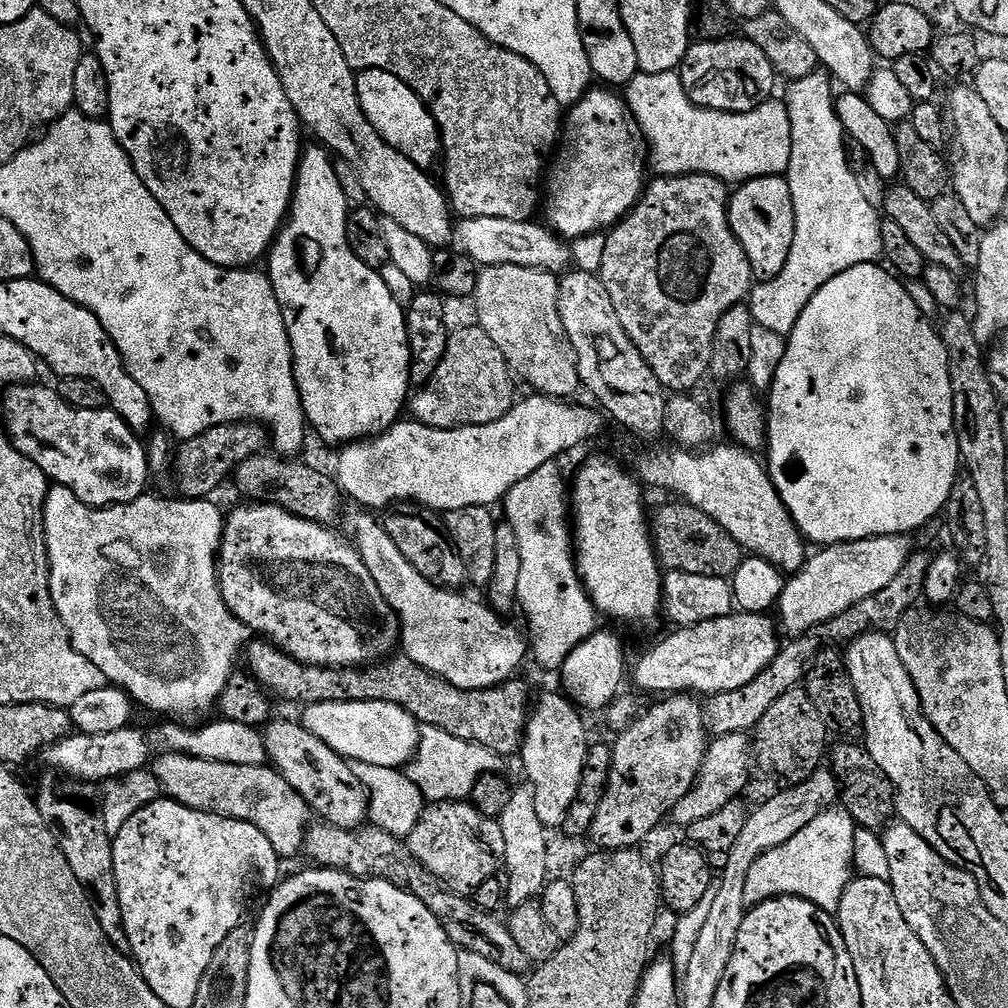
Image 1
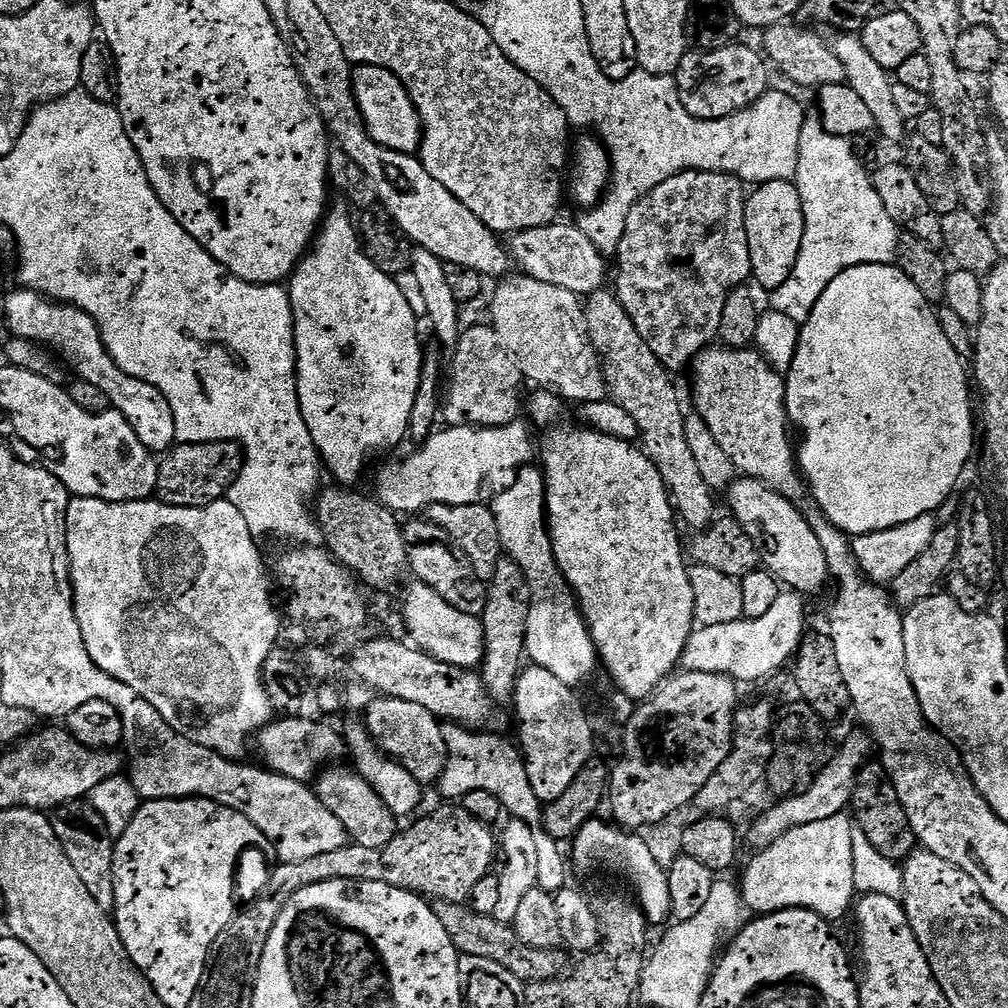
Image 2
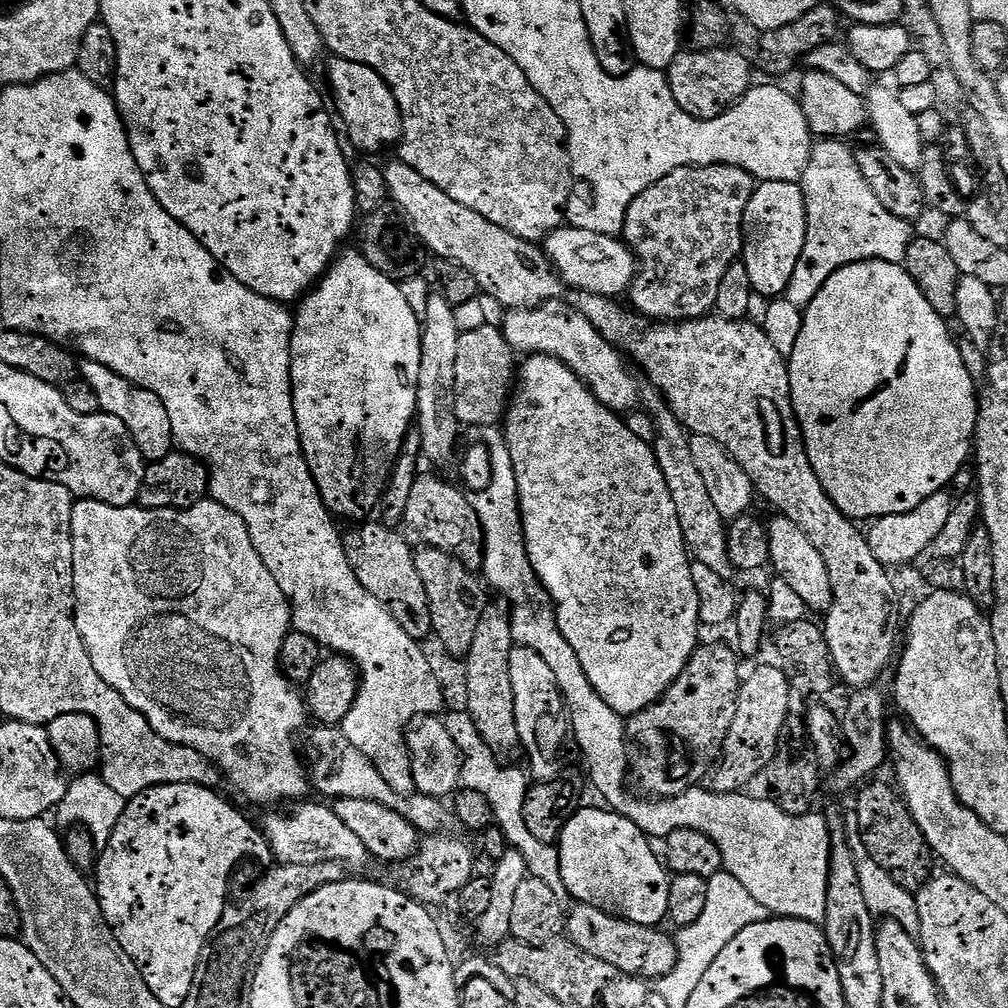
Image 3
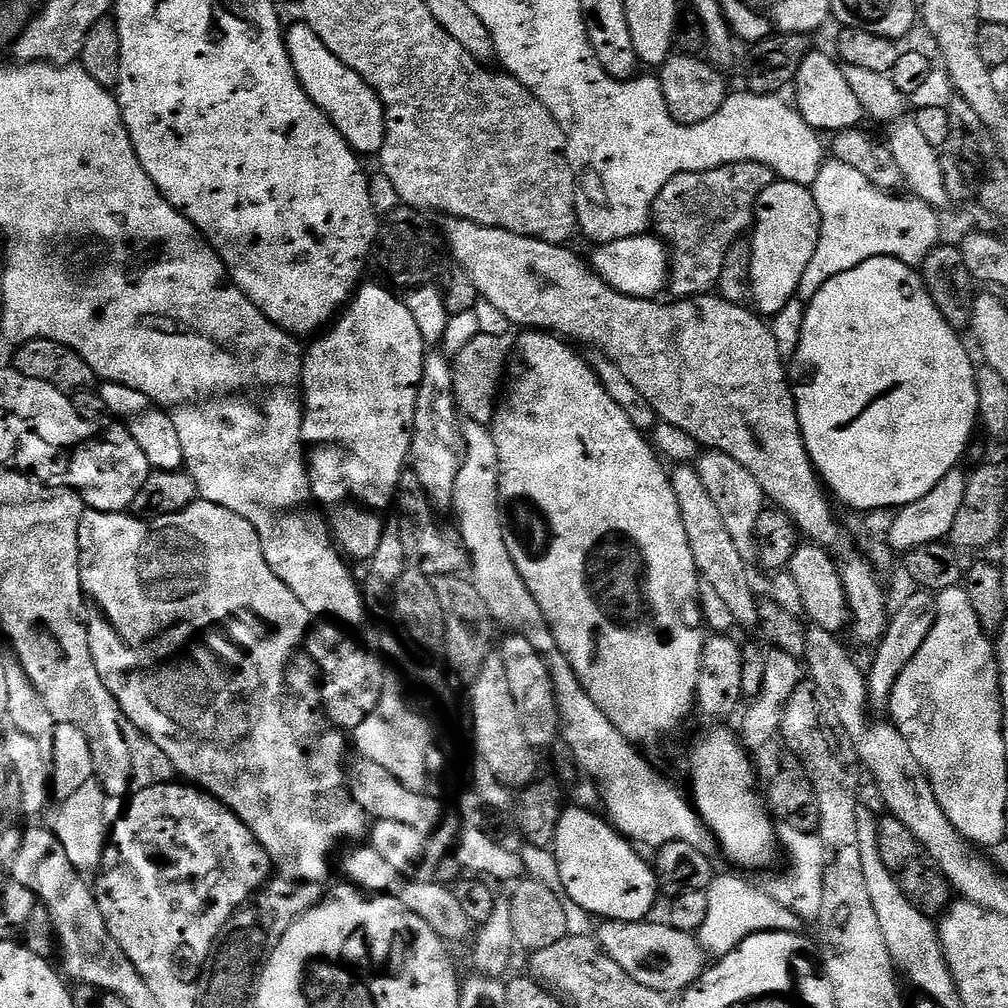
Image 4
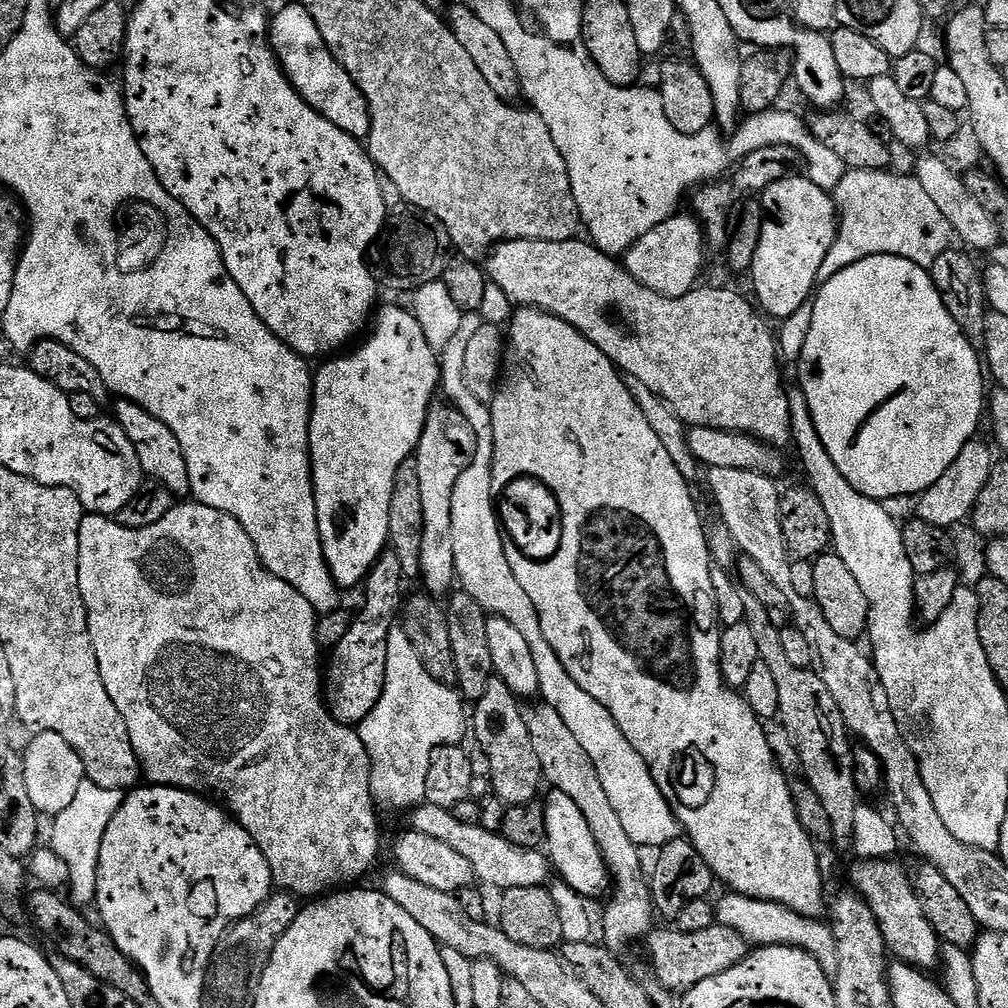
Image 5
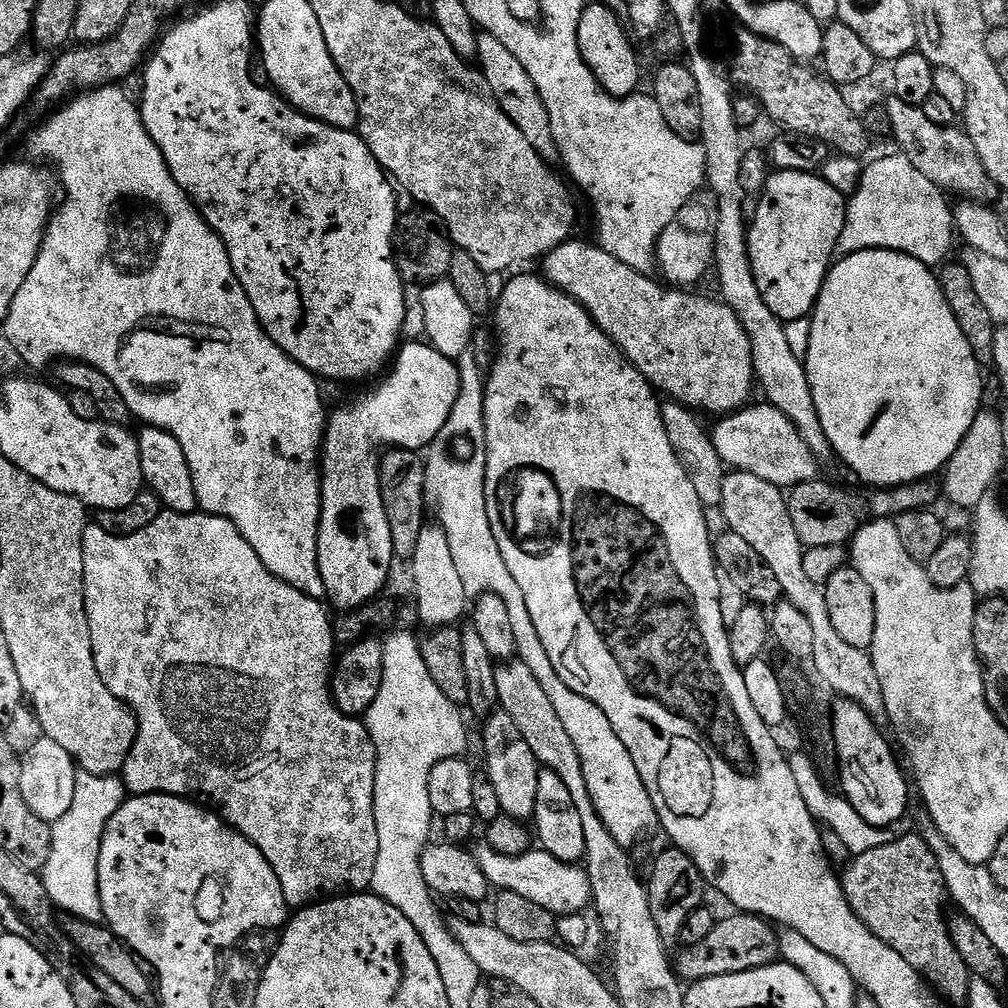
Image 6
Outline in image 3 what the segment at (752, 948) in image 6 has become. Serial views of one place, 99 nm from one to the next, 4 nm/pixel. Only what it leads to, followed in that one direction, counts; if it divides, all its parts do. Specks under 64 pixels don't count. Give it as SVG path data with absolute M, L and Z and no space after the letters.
M577 903L566 916L567 939L586 950L586 954L594 954L594 958L602 958L602 962L610 962L610 966L628 976L639 976L645 982L660 981L675 968L677 941L660 931L664 930L631 924L589 904Z

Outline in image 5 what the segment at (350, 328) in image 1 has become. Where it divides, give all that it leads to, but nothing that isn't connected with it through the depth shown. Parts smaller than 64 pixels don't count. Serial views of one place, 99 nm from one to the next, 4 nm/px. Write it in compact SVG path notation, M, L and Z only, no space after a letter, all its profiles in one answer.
M407 307L382 308L375 313L370 328L373 336L361 348L348 350L353 352L345 351L325 359L321 363L325 364L315 369L312 381L308 451L312 456L312 489L322 550L330 574L340 590L352 588L355 584L356 587L363 585L372 567L389 547L390 498L394 494L394 478L398 474L398 466L416 451L428 411L438 396L436 387L440 384L437 349L426 342L426 334L422 334L416 315Z

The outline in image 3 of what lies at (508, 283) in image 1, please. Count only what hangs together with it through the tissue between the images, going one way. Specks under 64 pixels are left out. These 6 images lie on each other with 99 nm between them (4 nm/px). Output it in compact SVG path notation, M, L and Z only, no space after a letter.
M553 302L541 304L538 308L514 308L505 316L508 317L505 318L504 324L502 323L502 331L506 342L510 342L513 352L523 354L525 357L553 356L558 358L574 370L577 378L584 381L584 385L594 393L602 406L606 406L614 413L627 414L641 407L642 388L636 385L635 378L628 373L629 365L620 349L615 348L608 340L604 340L602 334L598 334L598 330L594 330L592 323L581 312L577 312L575 307L568 305L567 308L564 302Z

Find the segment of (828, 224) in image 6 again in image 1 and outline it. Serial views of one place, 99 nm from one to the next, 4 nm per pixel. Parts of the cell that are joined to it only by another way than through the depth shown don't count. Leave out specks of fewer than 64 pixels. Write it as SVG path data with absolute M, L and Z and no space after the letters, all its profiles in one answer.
M763 176L746 180L731 193L728 202L728 221L746 250L746 258L757 281L778 278L786 258L790 258L790 246L794 246L794 198L784 176Z

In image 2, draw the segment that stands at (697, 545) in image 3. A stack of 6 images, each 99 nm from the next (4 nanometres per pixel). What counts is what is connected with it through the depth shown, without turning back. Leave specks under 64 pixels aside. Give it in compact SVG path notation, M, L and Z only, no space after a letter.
M615 291L593 292L583 301L582 307L584 325L600 360L600 367L604 370L609 397L615 404L622 406L630 418L634 418L640 431L642 451L650 458L650 462L654 462L658 474L662 474L662 482L677 517L683 523L685 520L692 530L707 528L718 516L716 500L712 497L715 496L714 490L706 478L702 478L694 462L694 454L690 451L690 444L686 442L686 409L680 405L680 396L672 385L673 377L662 366L662 362L654 358L654 350L642 342L642 334L634 330L634 322L630 322L630 314L626 314L618 302Z

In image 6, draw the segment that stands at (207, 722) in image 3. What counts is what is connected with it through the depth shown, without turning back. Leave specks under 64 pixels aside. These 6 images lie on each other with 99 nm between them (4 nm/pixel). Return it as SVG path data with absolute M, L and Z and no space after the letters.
M197 510L190 514L161 511L160 516L154 518L154 522L150 522L150 526L146 526L146 530L138 530L138 534L130 534L129 536L115 536L98 526L89 526L84 530L82 554L84 555L84 601L90 622L90 638L94 646L94 666L98 666L98 674L102 678L102 682L106 682L106 690L110 690L110 694L114 694L114 698L118 698L123 704L128 705L136 716L136 741L126 758L122 773L125 789L132 796L153 796L156 792L163 796L183 796L215 812L224 823L235 828L250 842L254 842L254 846L258 846L258 850L262 850L266 862L270 862L270 866L274 866L274 874L278 874L278 882L282 882L282 894L286 894L289 909L299 910L325 898L367 893L374 882L374 862L378 862L378 826L374 822L374 794L378 791L376 752L365 721L343 713L333 700L332 678L334 657L337 655L338 645L335 638L332 637L334 620L331 615L328 617L329 609L321 601L315 600L313 596L302 594L302 590L298 590L294 586L282 582L282 578L270 574L270 570L266 570L266 566L262 566L262 558L258 558L258 554L254 554L254 546L250 546L250 542L246 542L246 538L242 538L242 534L234 522L221 516L211 516L209 512L203 510Z

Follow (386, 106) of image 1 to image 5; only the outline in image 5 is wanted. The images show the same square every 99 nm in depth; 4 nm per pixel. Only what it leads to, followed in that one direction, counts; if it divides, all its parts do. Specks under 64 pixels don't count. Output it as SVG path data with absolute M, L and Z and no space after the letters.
M303 3L288 4L270 20L270 43L281 68L288 76L288 81L297 88L301 98L316 113L346 130L358 141L363 141L370 134L370 110L362 90L346 74L346 70L332 56L326 46L314 18L305 10Z

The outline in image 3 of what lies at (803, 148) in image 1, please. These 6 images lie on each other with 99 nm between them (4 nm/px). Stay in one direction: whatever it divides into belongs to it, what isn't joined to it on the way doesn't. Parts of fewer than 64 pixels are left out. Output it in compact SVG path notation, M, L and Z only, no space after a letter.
M824 138L813 143L812 153L808 159L808 165L804 171L802 187L804 189L804 201L806 202L806 246L802 246L802 258L798 258L798 266L794 266L794 278L790 278L786 298L794 302L801 310L822 290L822 286L838 270L846 266L856 264L862 258L866 260L885 260L891 264L903 264L906 258L906 250L914 239L913 225L909 221L898 218L874 198L874 190L862 178L862 174L856 165L856 157L853 149L847 148L847 143L836 138Z

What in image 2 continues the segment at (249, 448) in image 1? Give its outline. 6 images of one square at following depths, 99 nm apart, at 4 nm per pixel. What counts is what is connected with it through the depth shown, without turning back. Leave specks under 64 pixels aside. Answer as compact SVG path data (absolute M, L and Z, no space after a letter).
M234 440L205 444L177 443L159 461L155 499L179 508L201 508L213 504L227 497L228 489L232 487L243 464L244 453Z

